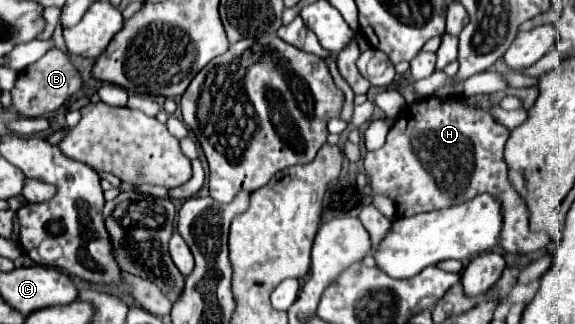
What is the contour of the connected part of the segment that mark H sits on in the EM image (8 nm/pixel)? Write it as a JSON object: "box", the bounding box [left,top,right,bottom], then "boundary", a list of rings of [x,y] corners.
{"box":[364,96,550,254],"boundary":[[[426,96],[408,104],[396,118],[388,140],[380,150],[368,152],[364,168],[372,190],[394,200],[398,216],[416,216],[474,198],[476,194],[494,194],[504,206],[504,226],[500,246],[506,252],[528,254],[550,244],[546,232],[530,230],[530,214],[524,198],[514,190],[508,178],[504,146],[510,130],[496,122],[492,114],[464,106],[458,98]]]}

